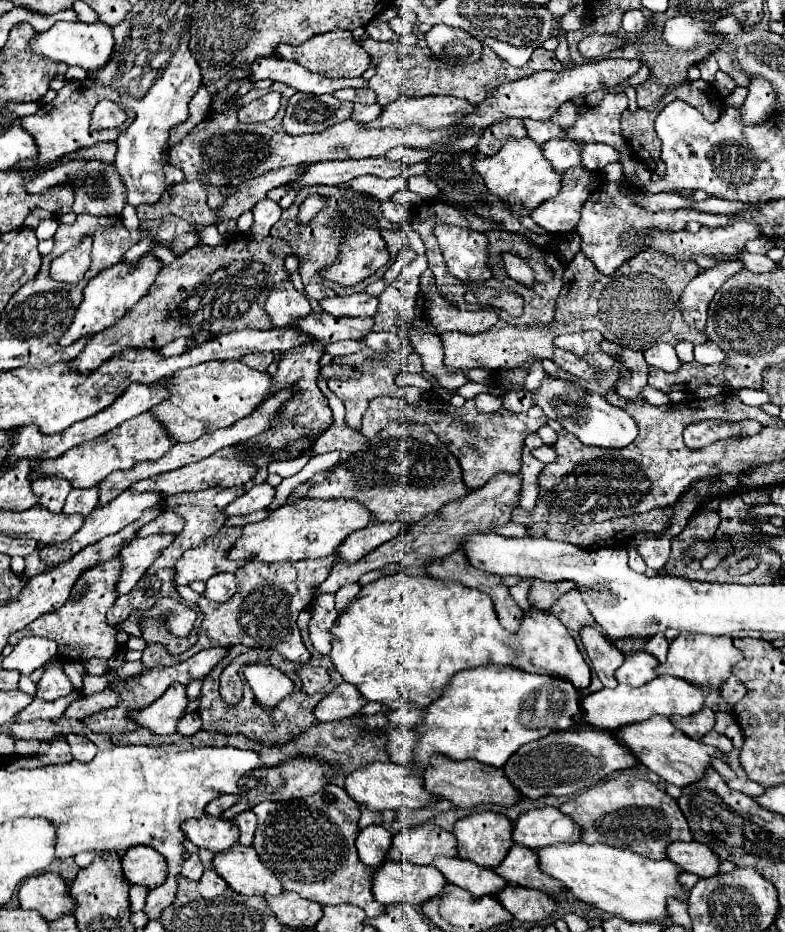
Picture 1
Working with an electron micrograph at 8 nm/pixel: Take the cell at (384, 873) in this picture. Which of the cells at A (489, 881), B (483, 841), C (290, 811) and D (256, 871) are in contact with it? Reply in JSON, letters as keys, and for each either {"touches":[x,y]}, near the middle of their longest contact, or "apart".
{"A":{"touches":[440,872]},"B":"apart","C":{"touches":[372,892]},"D":"apart"}

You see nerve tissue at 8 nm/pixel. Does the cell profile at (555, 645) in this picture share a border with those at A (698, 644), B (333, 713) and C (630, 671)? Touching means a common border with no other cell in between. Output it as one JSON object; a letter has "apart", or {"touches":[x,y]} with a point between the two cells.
{"A":"apart","B":{"touches":[356,689]},"C":"apart"}

